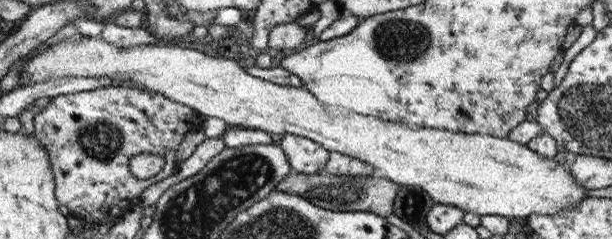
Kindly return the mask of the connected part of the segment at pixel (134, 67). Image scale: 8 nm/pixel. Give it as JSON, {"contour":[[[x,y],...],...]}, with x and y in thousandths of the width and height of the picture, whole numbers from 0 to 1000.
{"contour":[[[113,155],[56,230],[38,268],[31,318],[42,335],[42,356],[105,322],[190,326],[196,360],[203,343],[203,356],[261,385],[270,410],[306,439],[322,473],[366,502],[377,536],[418,536],[440,561],[477,561],[508,582],[536,632],[582,657],[608,703],[621,707],[624,741],[644,757],[654,782],[673,774],[696,799],[711,849],[740,858],[781,904],[820,900],[832,916],[859,916],[876,891],[912,900],[922,874],[931,883],[961,824],[958,803],[962,791],[943,766],[928,690],[918,695],[905,661],[892,661],[869,632],[861,607],[837,590],[830,573],[753,561],[725,540],[667,527],[603,481],[569,477],[538,456],[498,364],[448,351],[405,310],[386,251],[342,234],[284,180],[222,188],[212,205],[196,205],[183,180],[173,180],[167,155]]]}

